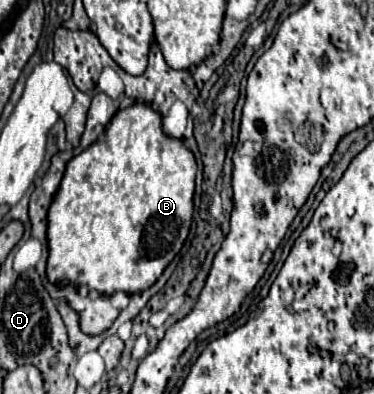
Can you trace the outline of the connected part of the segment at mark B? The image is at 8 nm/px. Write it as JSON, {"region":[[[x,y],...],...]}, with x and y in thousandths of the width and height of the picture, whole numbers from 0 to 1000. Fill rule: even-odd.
{"region":[[[356,264],[318,279],[275,355],[195,396],[163,452],[126,538],[126,711],[142,721],[233,726],[265,746],[366,746],[414,721],[441,675],[479,645],[500,609],[516,548],[527,416],[511,381],[430,330],[430,289],[398,264]]]}

